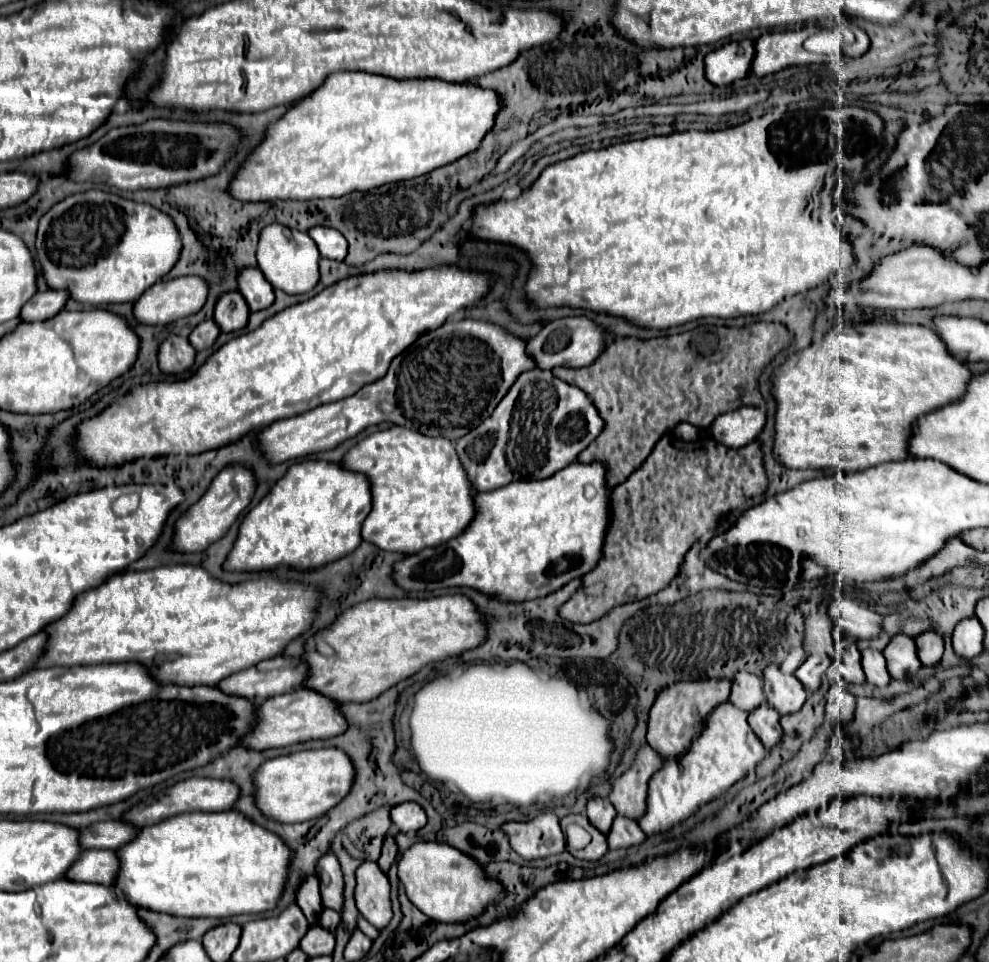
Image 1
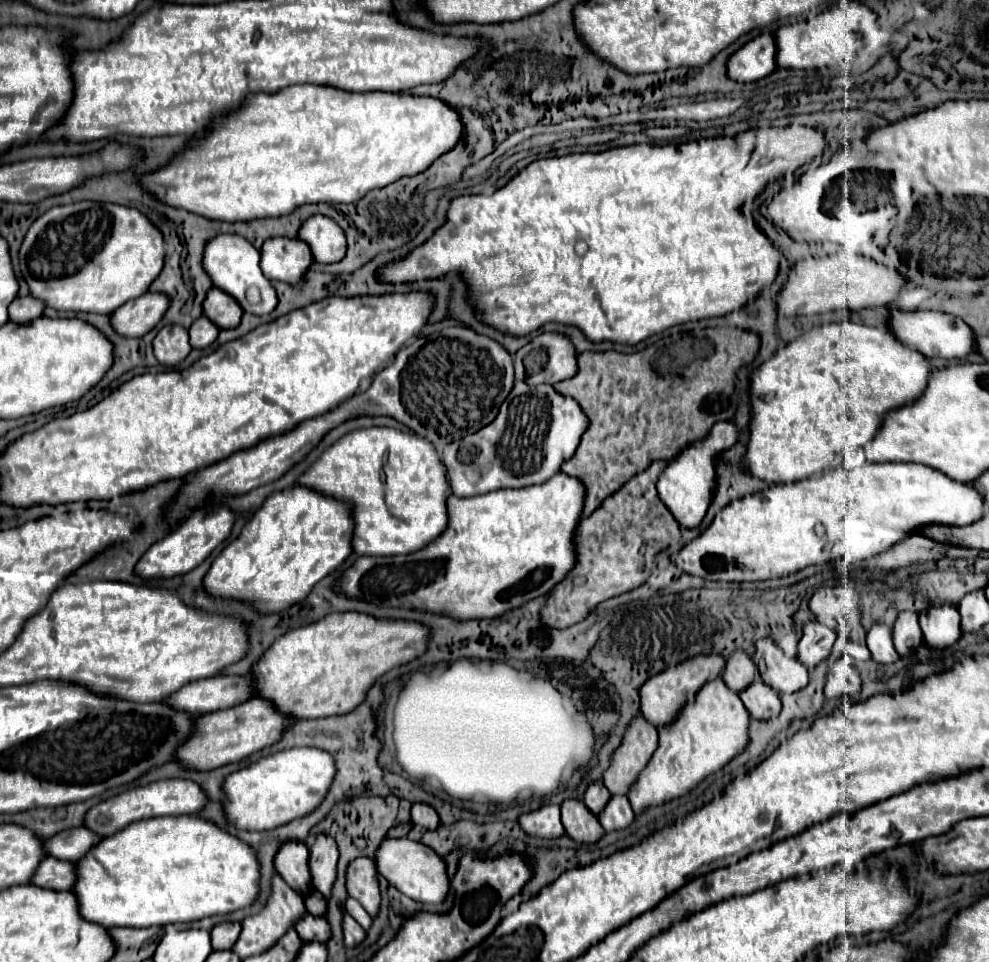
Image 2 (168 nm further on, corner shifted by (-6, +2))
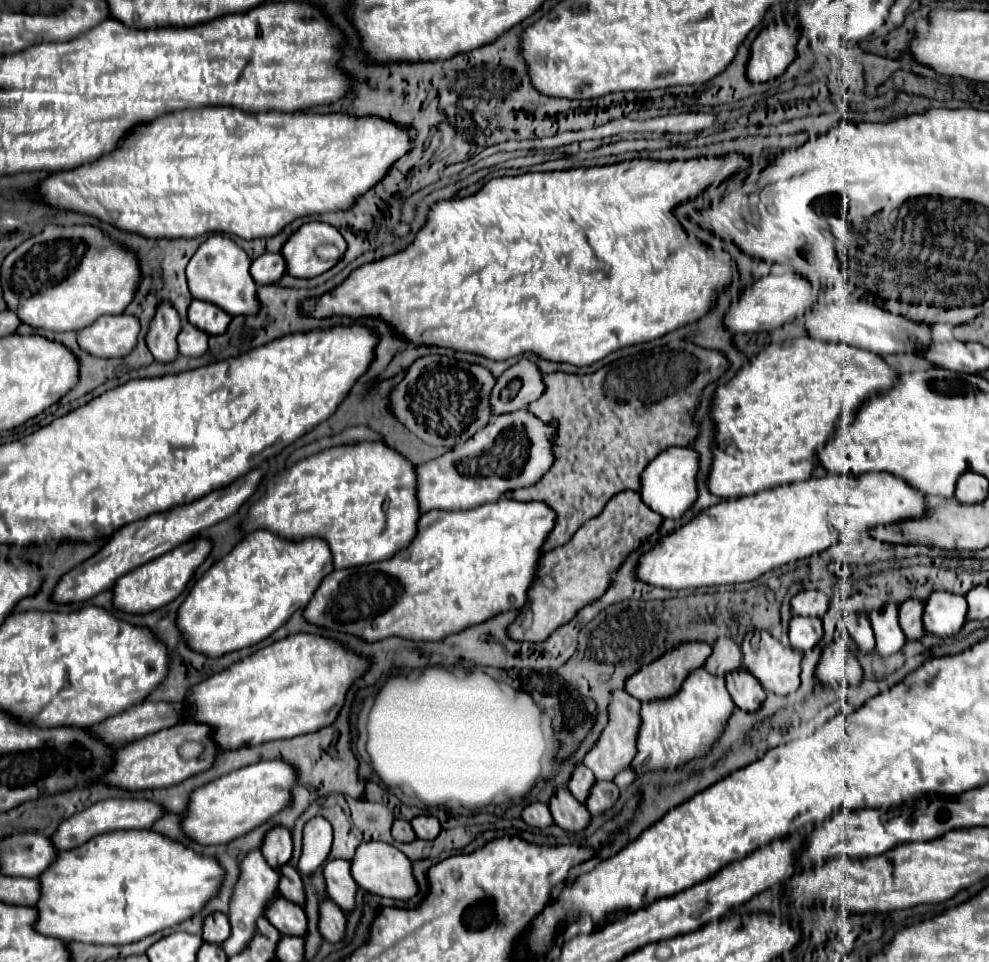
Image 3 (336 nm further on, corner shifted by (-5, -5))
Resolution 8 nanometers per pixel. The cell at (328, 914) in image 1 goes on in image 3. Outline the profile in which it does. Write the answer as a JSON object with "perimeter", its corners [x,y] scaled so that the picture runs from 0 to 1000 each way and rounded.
{"perimeter":[[[288,898],[288,900],[282,904],[282,909],[284,909],[282,929],[284,929],[288,936],[306,942],[306,940],[308,940],[308,921],[306,921],[306,915],[304,915],[302,906],[300,906],[296,900]]]}

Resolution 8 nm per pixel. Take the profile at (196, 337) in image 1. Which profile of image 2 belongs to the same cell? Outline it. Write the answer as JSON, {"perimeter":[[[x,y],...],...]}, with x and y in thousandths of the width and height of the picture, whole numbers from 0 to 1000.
{"perimeter":[[[204,327],[194,336],[194,340],[190,342],[190,348],[192,348],[192,359],[196,363],[208,363],[218,354],[220,340],[210,330]]]}

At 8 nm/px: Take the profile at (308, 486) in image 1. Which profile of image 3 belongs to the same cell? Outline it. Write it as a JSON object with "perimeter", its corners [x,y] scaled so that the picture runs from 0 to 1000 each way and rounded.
{"perimeter":[[[266,549],[248,555],[248,559],[221,584],[217,584],[191,613],[189,624],[183,628],[179,638],[179,651],[189,663],[195,676],[211,682],[225,682],[248,672],[256,672],[262,665],[276,659],[286,651],[300,634],[306,634],[314,624],[316,615],[325,603],[335,597],[337,578],[331,561],[327,559],[306,559],[306,561],[284,561],[280,555]]]}

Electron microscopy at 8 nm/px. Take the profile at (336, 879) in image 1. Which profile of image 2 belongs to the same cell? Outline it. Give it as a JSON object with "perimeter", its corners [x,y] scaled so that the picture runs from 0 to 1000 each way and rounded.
{"perimeter":[[[322,866],[317,876],[313,878],[313,907],[315,920],[324,928],[328,928],[328,932],[334,932],[334,924],[340,914],[340,897],[342,897],[340,876],[330,866]]]}

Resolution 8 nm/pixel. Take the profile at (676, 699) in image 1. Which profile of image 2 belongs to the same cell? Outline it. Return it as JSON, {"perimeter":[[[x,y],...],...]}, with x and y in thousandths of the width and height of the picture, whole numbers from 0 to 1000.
{"perimeter":[[[728,679],[712,681],[712,683],[700,683],[696,687],[690,687],[688,691],[679,691],[679,695],[671,695],[669,700],[663,700],[663,704],[657,704],[649,714],[647,714],[647,739],[649,743],[661,754],[675,754],[681,749],[686,739],[700,729],[700,725],[706,720],[706,716],[718,708],[728,704],[732,698],[732,683]]]}

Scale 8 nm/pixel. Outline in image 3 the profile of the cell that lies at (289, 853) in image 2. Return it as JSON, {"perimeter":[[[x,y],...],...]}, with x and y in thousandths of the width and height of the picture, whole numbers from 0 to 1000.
{"perimeter":[[[276,861],[266,875],[264,881],[270,898],[276,904],[282,904],[284,900],[292,898],[294,890],[296,890],[296,873],[294,873],[294,865],[290,865],[290,861]]]}

